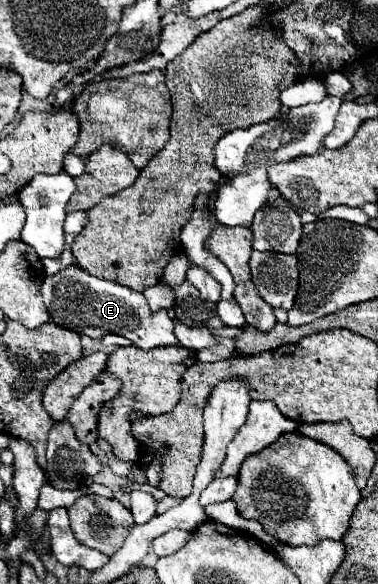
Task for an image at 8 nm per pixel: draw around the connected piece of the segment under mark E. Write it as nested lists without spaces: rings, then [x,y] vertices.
[[[68,265],[60,273],[46,277],[42,283],[42,297],[52,321],[64,325],[66,329],[74,329],[80,335],[100,339],[106,333],[116,333],[128,337],[136,347],[142,349],[180,345],[172,329],[174,323],[168,317],[166,309],[152,313],[142,293],[120,283],[94,277],[78,265]]]

